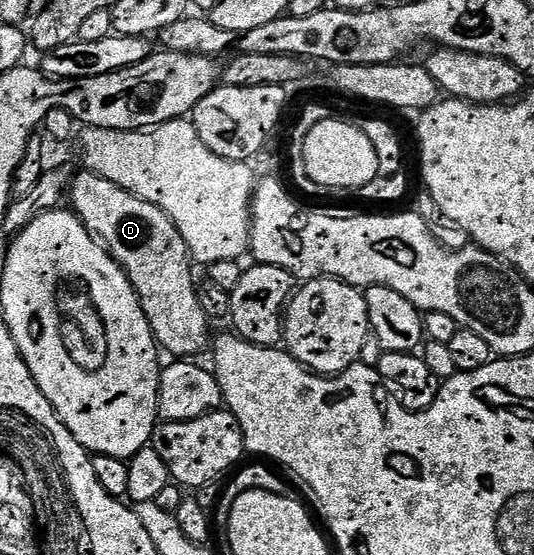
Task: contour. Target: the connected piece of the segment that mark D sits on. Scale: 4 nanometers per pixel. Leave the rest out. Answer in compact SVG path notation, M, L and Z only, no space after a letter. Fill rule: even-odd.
M89 172L73 179L68 198L74 201L72 209L87 230L126 271L159 347L174 354L170 356L198 356L194 354L205 346L207 349L211 323L204 308L200 308L199 287L194 286L194 274L190 271L190 250L170 217L156 204L148 204L148 200L140 200L132 192L112 184L112 180Z

